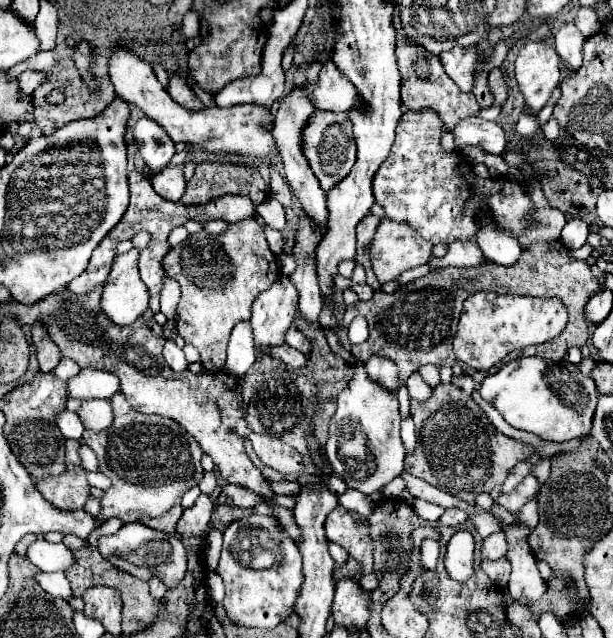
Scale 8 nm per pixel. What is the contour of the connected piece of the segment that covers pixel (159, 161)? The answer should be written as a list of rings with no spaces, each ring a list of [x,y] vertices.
[[[143,117],[135,125],[135,145],[153,173],[165,169],[175,155],[175,143],[155,121]]]

